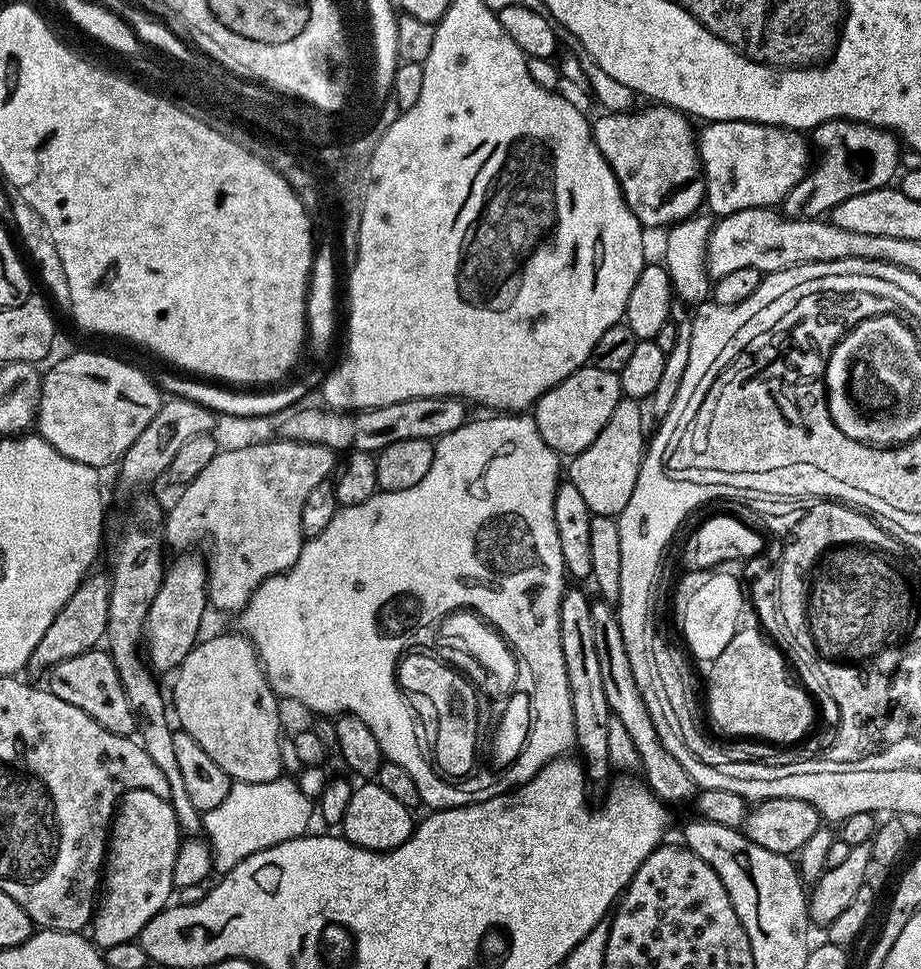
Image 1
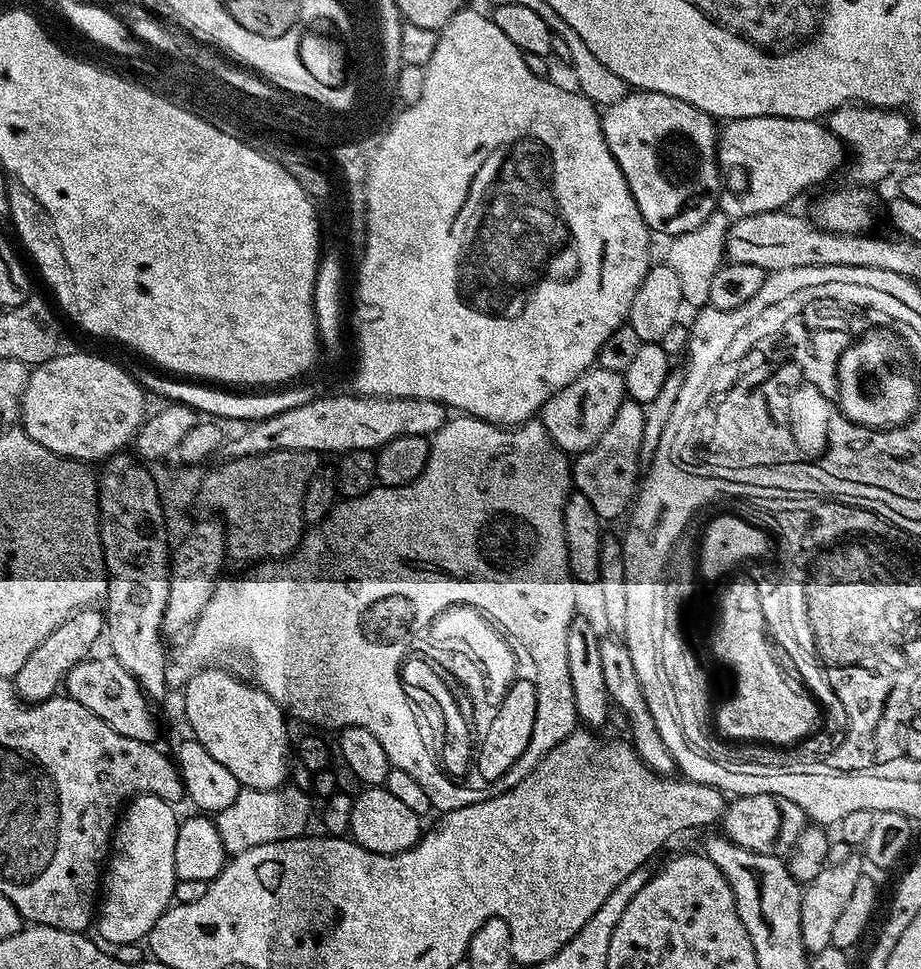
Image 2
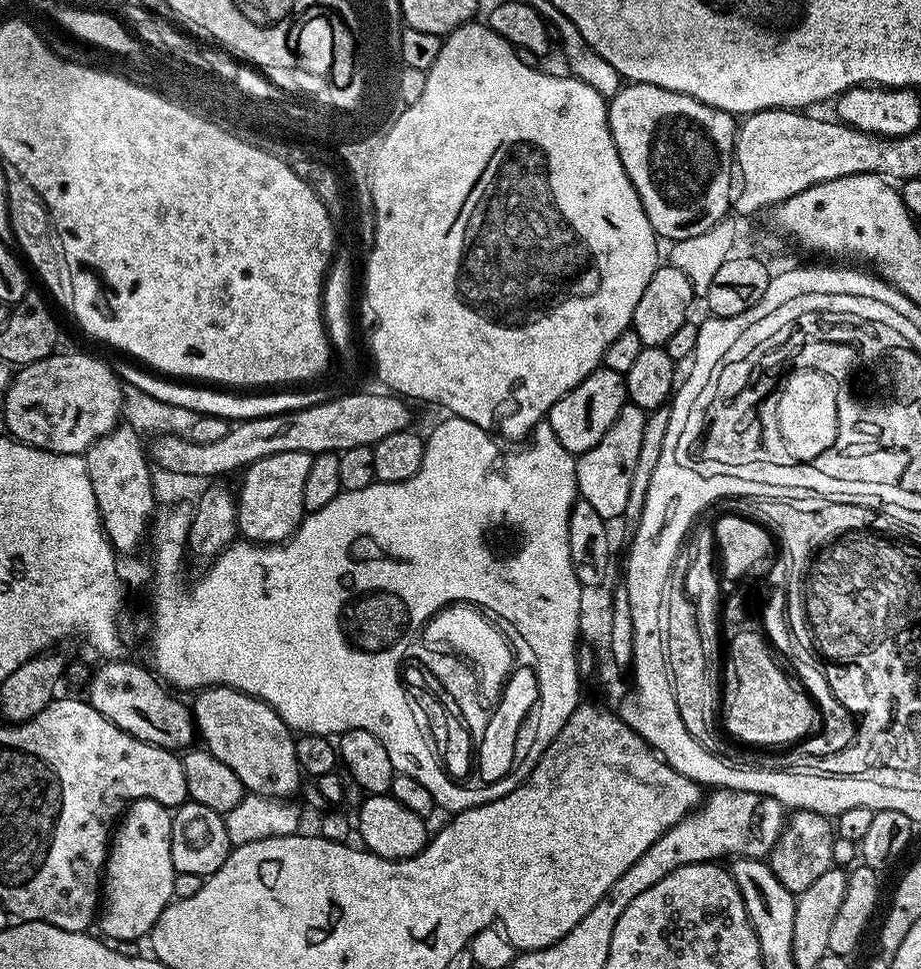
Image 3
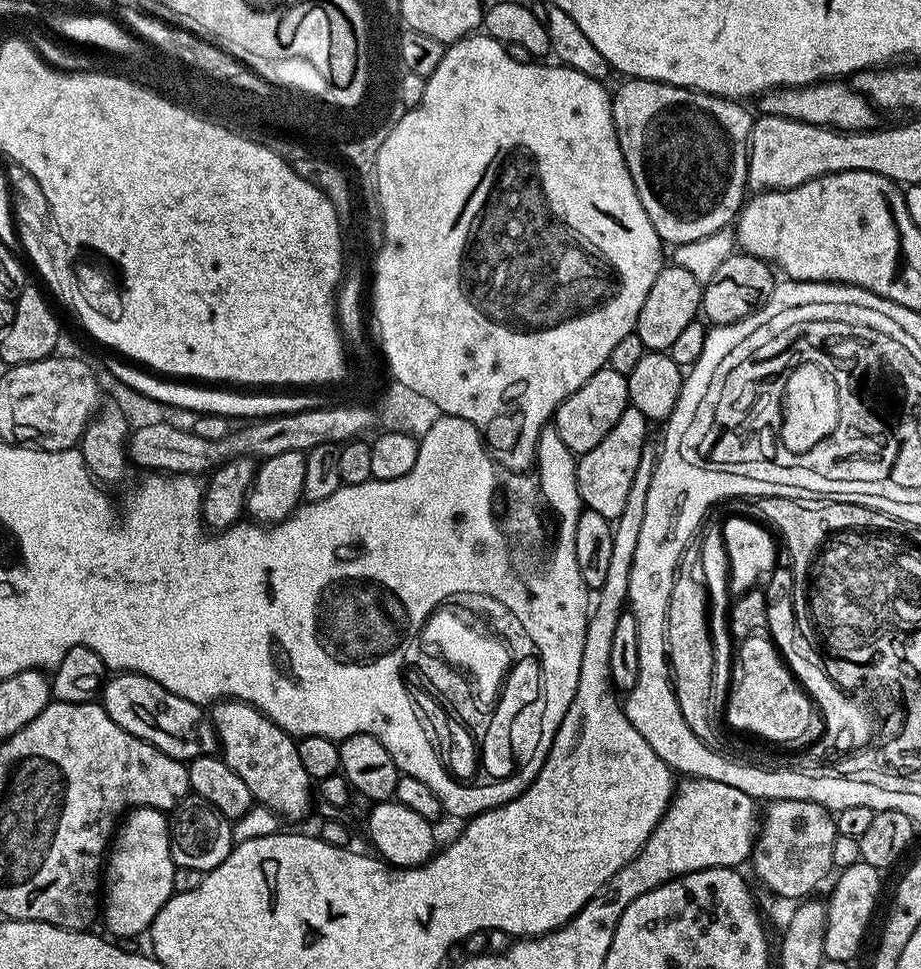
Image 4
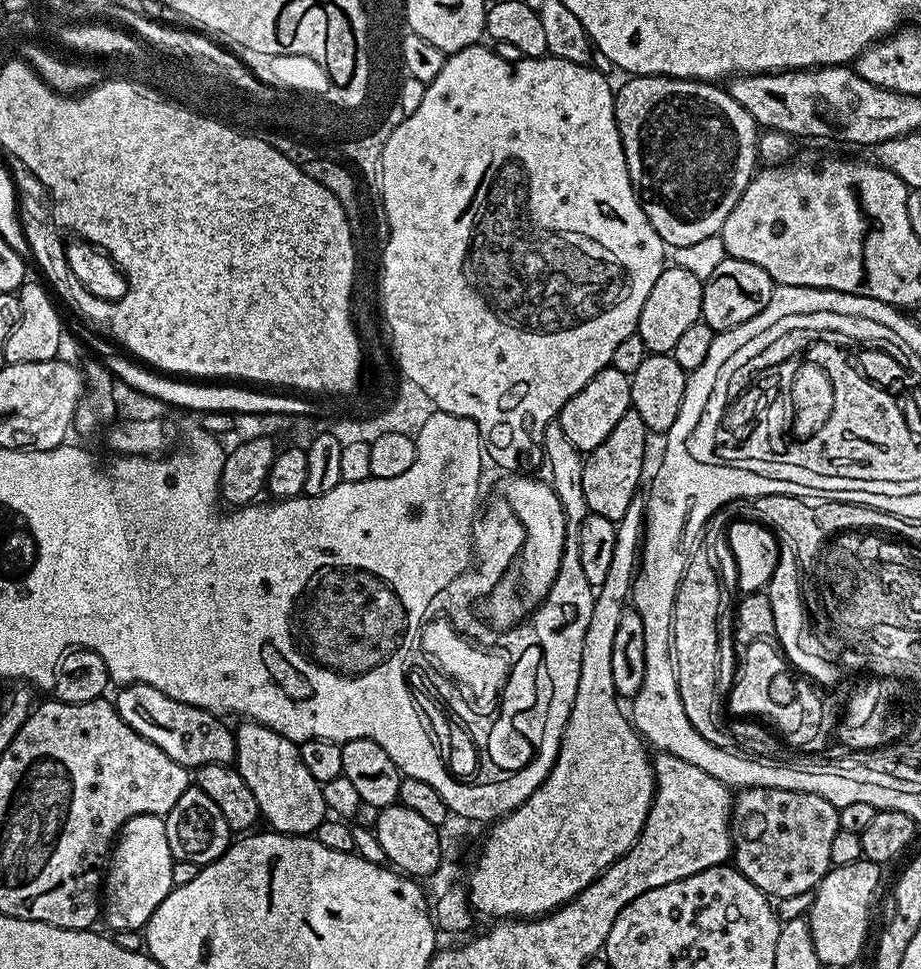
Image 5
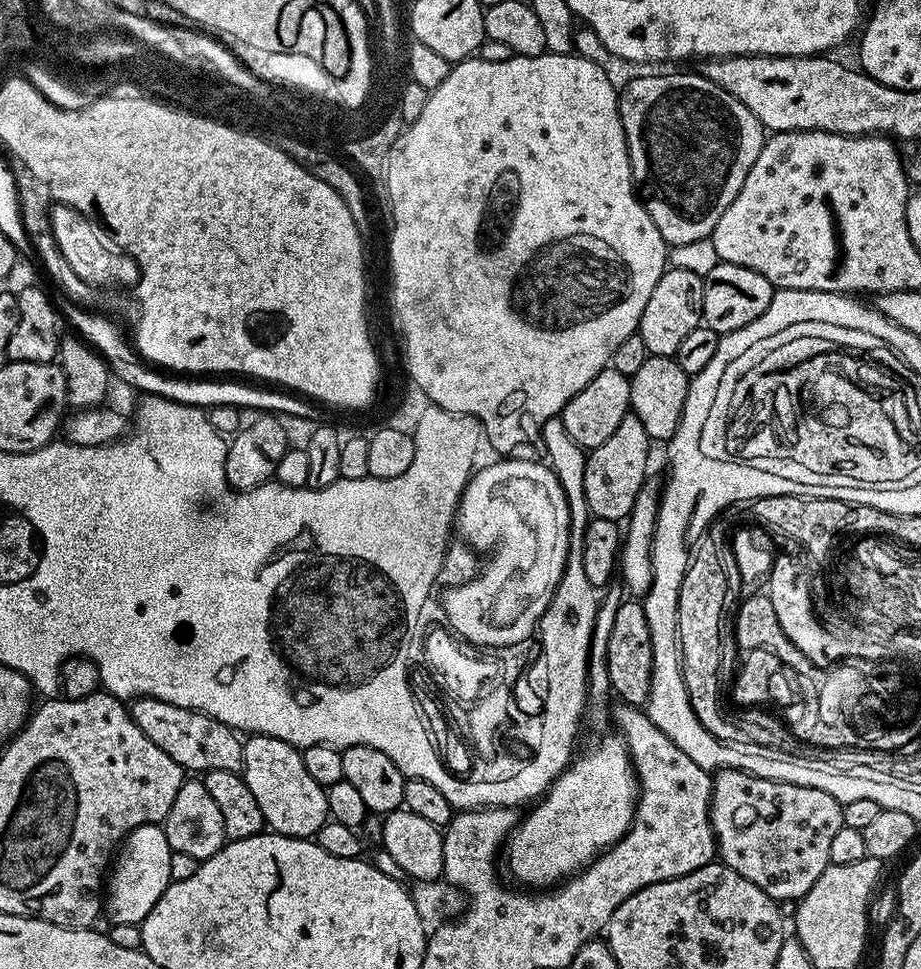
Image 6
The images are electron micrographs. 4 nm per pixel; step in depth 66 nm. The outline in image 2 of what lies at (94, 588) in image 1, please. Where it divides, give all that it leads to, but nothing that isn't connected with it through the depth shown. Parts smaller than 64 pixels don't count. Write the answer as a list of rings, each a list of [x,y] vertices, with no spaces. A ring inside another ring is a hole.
[[[99,607],[78,608],[71,616],[67,616],[59,626],[50,630],[50,634],[46,634],[46,638],[42,638],[42,642],[38,642],[38,646],[34,646],[34,650],[30,650],[30,658],[26,658],[18,674],[11,677],[20,699],[25,704],[40,704],[57,695],[64,679],[68,677],[68,671],[93,655],[92,647],[99,640],[101,643],[105,632],[104,614]]]

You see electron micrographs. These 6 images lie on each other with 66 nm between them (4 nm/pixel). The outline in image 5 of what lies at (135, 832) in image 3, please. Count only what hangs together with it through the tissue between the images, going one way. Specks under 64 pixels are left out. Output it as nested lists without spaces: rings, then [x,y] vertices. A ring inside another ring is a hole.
[[[142,814],[130,818],[120,827],[115,845],[106,865],[106,875],[102,880],[102,920],[115,931],[134,931],[143,929],[148,919],[158,910],[162,898],[173,889],[171,868],[174,861],[167,842],[165,817]]]

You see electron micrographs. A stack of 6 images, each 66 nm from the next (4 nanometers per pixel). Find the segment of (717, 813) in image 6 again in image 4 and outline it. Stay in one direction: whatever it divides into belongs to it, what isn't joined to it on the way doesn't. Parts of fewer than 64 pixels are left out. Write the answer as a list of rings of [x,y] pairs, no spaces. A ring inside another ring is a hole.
[[[774,800],[767,805],[768,817],[758,828],[756,844],[752,847],[752,872],[772,892],[791,902],[808,898],[833,871],[836,818],[818,802]]]

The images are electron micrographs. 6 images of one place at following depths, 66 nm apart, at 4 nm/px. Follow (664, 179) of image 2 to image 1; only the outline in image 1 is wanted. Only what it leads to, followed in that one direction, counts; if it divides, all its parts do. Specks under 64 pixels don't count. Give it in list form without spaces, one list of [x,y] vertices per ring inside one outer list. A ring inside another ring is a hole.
[[[659,102],[653,103],[652,108],[644,108],[641,112],[637,110],[629,110],[627,112],[604,112],[600,114],[597,120],[591,121],[592,137],[598,146],[598,150],[602,154],[602,158],[606,158],[606,162],[610,166],[610,170],[616,175],[616,181],[620,184],[620,189],[624,195],[624,201],[630,206],[630,210],[638,218],[638,222],[648,230],[651,228],[660,228],[659,230],[667,229],[669,226],[678,223],[679,220],[686,220],[690,216],[697,215],[701,211],[702,205],[705,203],[704,195],[704,177],[700,166],[700,149],[698,147],[698,132],[694,127],[693,121],[685,116],[683,112],[679,112],[676,108],[670,108],[666,104]]]

